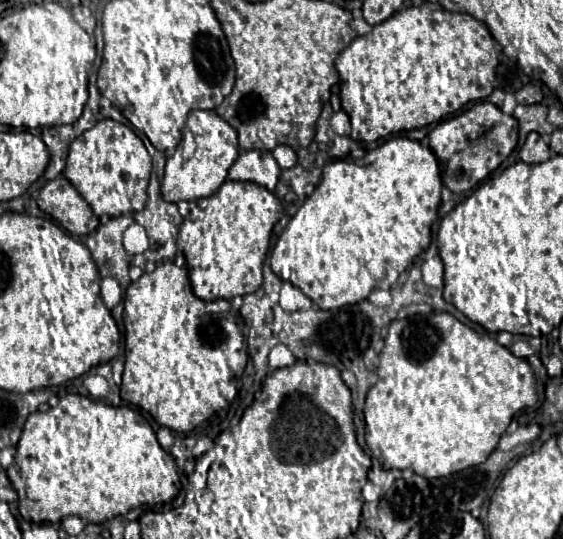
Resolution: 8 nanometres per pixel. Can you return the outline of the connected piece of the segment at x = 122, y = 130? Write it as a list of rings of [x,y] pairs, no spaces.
[[[103,119],[70,144],[63,175],[83,195],[97,217],[117,217],[145,207],[151,157],[132,128],[113,119]]]

